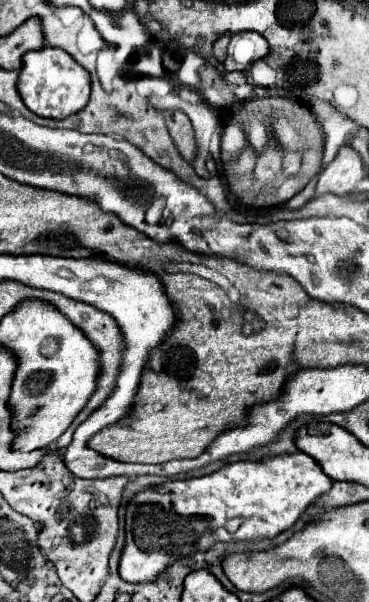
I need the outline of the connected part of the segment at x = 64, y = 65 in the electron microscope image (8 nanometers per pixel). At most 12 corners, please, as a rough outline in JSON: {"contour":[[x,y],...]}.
{"contour":[[61,48],[25,54],[19,94],[43,118],[77,114],[85,68]]}

